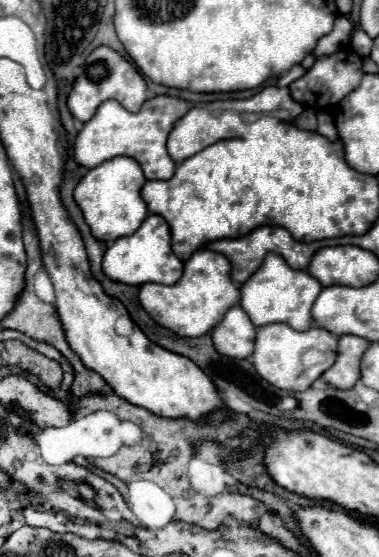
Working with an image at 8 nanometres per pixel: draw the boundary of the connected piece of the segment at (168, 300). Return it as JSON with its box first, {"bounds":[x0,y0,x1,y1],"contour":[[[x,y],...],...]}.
{"bounds":[138,248,240,338],"contour":[[[200,248],[200,250],[194,252],[192,258],[184,264],[184,274],[182,274],[182,278],[180,278],[176,284],[172,284],[172,286],[166,286],[166,284],[144,284],[144,286],[140,288],[138,298],[140,298],[142,308],[144,308],[144,310],[152,316],[152,320],[158,322],[160,326],[164,326],[164,328],[176,332],[178,336],[190,336],[190,338],[194,338],[194,336],[204,336],[204,334],[208,334],[208,332],[218,324],[218,320],[222,320],[222,316],[224,316],[232,306],[236,306],[236,304],[240,302],[240,288],[238,288],[238,284],[234,284],[230,272],[232,272],[232,264],[230,264],[230,260],[228,260],[226,256],[222,256],[222,254],[218,254],[218,252],[210,252],[208,248]]]}

